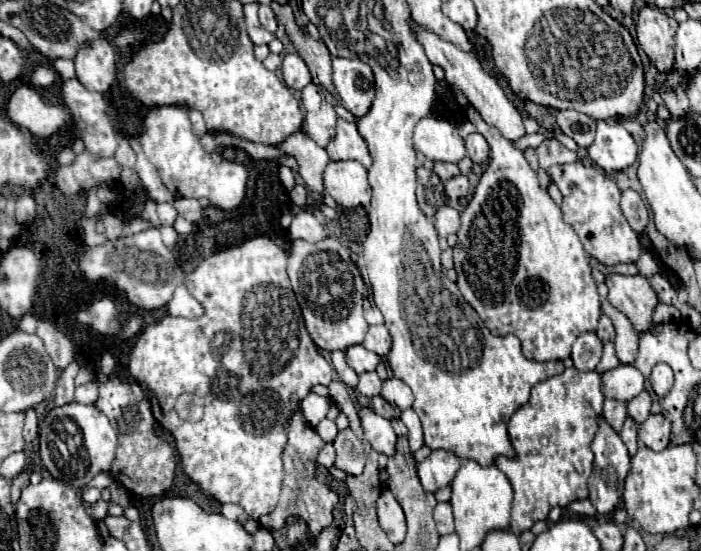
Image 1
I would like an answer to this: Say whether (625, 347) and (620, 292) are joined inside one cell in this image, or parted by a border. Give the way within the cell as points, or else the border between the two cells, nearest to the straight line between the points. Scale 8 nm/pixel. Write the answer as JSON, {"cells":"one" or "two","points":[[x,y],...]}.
{"cells":"two","points":[[607,299],[616,309],[618,309],[618,311],[621,311],[626,317],[628,317],[628,319],[632,322],[633,328],[639,334]]}

